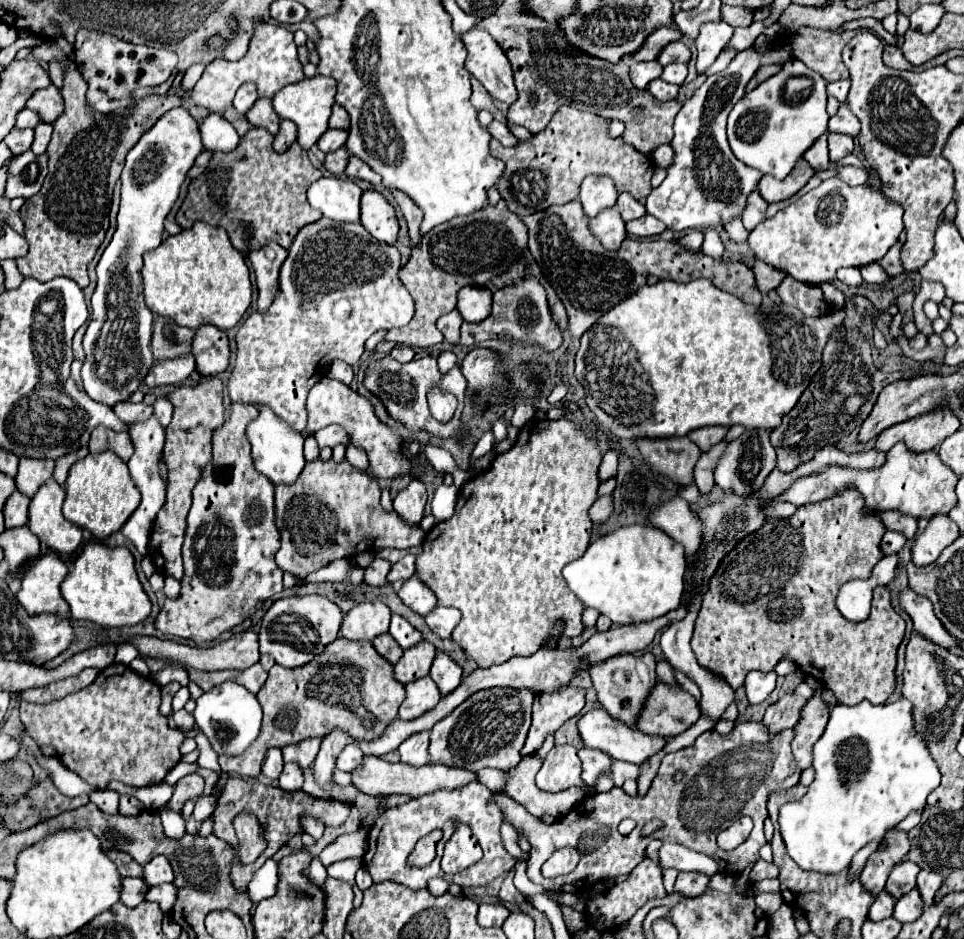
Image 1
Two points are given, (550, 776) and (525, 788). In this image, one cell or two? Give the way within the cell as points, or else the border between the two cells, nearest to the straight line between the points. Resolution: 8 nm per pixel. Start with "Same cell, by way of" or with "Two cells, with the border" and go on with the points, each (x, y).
Two cells, with the border (543, 761), (540, 771), (535, 775), (535, 783), (540, 790), (558, 793), (566, 791), (568, 788), (579, 788), (579, 791), (583, 791), (585, 796)

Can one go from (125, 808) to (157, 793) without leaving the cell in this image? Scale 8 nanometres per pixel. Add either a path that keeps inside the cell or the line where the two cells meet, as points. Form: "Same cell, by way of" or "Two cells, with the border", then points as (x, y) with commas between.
Two cells, with the border (121, 795), (129, 794), (135, 796), (136, 798), (139, 798), (142, 801), (142, 804), (144, 804), (145, 809)

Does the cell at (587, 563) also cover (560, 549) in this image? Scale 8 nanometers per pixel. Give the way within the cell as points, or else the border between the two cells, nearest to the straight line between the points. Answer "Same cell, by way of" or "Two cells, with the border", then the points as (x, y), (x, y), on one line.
Two cells, with the border (585, 607), (567, 587), (562, 570), (566, 567), (566, 564), (582, 556), (591, 543)

